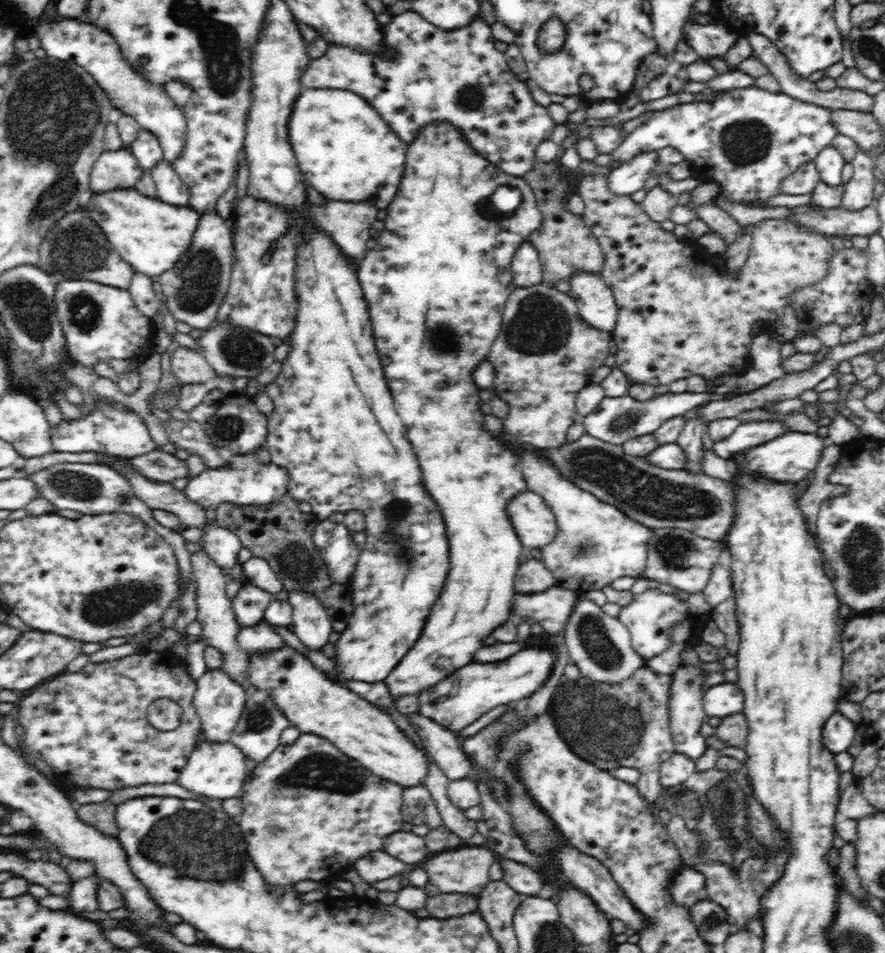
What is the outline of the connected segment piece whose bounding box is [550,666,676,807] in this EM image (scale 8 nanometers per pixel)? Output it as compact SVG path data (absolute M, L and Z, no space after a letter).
M644 666L634 671L631 677L617 683L596 682L582 676L577 680L562 679L562 682L564 684L558 686L558 690L552 698L550 714L554 714L556 728L562 734L562 738L566 740L566 744L576 756L580 756L602 770L610 771L615 766L636 768L637 771L640 771L640 778L635 785L647 804L652 807L663 790L659 781L660 767L676 753L670 721L668 721L670 675L655 673L650 667Z

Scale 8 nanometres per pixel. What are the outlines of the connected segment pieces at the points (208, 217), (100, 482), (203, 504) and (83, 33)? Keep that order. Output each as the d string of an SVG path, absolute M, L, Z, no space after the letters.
M216 208L201 214L196 232L192 236L190 248L182 254L182 258L170 268L165 274L158 276L162 292L161 296L166 298L166 306L177 321L182 321L191 326L191 329L208 329L217 317L219 304L229 290L232 274L232 262L234 247L231 240L230 223L218 215Z
M62 463L42 468L28 476L34 481L34 488L40 491L40 497L54 505L54 511L73 510L82 515L102 515L124 512L140 518L149 528L154 529L156 520L151 509L138 499L132 491L132 485L119 472L106 464Z
M234 454L226 466L207 468L195 478L188 478L183 492L203 510L222 510L226 505L235 504L260 507L278 502L288 494L288 476L283 466L276 466L273 462L267 465L257 463L254 454Z
M77 20L40 22L33 28L33 33L36 33L40 47L48 57L73 61L82 67L103 88L113 108L131 116L140 124L141 129L154 134L162 146L164 160L173 163L180 156L187 138L187 120L183 109L168 97L164 85L150 83L123 58L114 36L102 28Z

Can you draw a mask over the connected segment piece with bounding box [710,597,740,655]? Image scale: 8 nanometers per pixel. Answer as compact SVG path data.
M727 598L715 607L711 612L710 619L724 633L726 638L725 646L728 648L729 654L736 655L740 644L740 630L735 598Z

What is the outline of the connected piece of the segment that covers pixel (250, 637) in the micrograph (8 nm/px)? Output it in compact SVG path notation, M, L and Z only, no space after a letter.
M263 619L254 627L241 628L237 634L236 642L242 650L249 653L273 651L286 645L276 632L277 627Z

